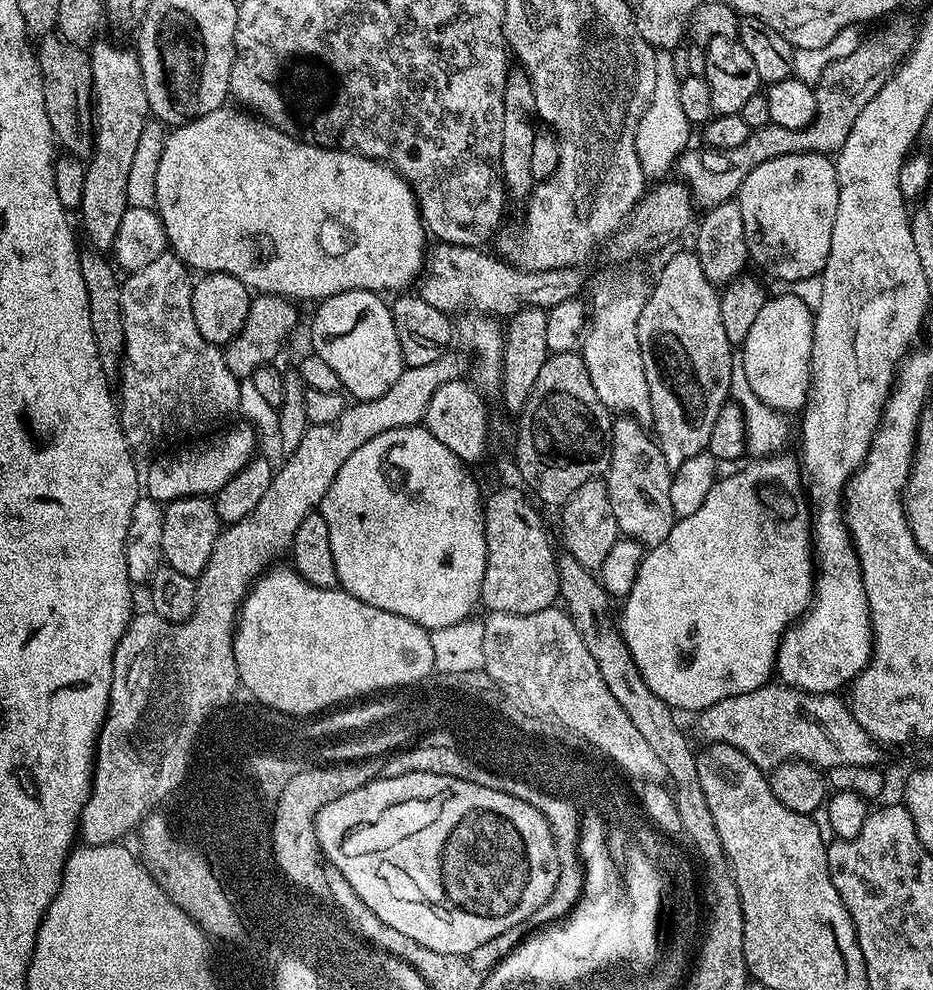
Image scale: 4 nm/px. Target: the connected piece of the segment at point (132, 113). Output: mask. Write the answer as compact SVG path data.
M97 39L90 48L96 144L86 160L86 186L82 189L82 202L78 209L84 232L88 235L87 243L97 250L111 249L114 238L118 236L122 214L126 214L129 207L127 178L130 166L133 165L138 138L150 120L139 55L131 47L119 48L104 39Z

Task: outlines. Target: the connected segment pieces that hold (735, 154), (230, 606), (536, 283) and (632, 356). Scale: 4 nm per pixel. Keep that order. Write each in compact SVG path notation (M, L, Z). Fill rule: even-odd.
M893 19L891 22L893 24L888 24L885 28L880 28L877 32L872 32L856 49L845 51L844 55L832 60L830 66L826 66L826 70L822 70L822 78L814 85L816 90L816 117L812 120L811 124L806 128L799 128L798 130L786 130L785 128L778 128L775 126L769 126L766 128L753 128L748 133L746 142L742 142L742 146L734 146L734 150L718 150L717 148L709 148L707 146L699 146L700 148L695 148L695 146L689 147L685 150L681 156L676 159L674 165L674 172L677 177L683 183L687 184L689 192L692 193L692 199L697 205L701 204L701 209L707 210L709 208L717 208L719 204L724 204L728 200L733 199L739 193L742 182L746 182L746 178L750 174L750 170L754 170L758 166L762 166L762 162L770 162L770 158L782 158L786 154L806 154L807 152L822 152L825 154L835 154L842 150L842 146L846 146L846 138L850 135L850 130L854 127L854 121L857 120L858 114L862 114L862 106L866 106L866 102L870 102L870 98L874 98L878 94L878 90L882 90L882 86L886 83L889 76L895 73L898 65L907 57L908 53L912 51L912 46L916 42L916 33L917 29L914 27L914 24L911 24L908 20L896 20Z
M449 350L442 354L442 358L438 358L438 362L430 362L427 366L414 366L413 368L405 367L402 374L398 374L398 382L394 382L394 386L390 386L390 390L386 390L386 394L382 394L382 398L374 398L373 400L361 400L352 402L344 409L344 413L334 422L322 422L321 424L309 424L302 434L302 442L298 445L298 450L294 454L287 457L283 461L284 465L277 467L272 474L270 482L270 490L266 490L266 494L262 494L262 498L258 502L258 506L254 506L254 510L250 510L250 514L246 514L246 518L242 518L238 522L227 525L221 531L220 536L216 540L214 550L210 554L210 562L206 562L206 566L202 570L202 574L196 580L196 605L194 606L194 614L184 624L168 624L160 626L164 628L156 628L158 625L158 617L155 612L145 611L145 616L140 614L133 615L128 621L128 628L122 634L122 638L118 642L118 646L114 650L114 658L112 659L112 677L110 678L110 694L108 695L108 713L104 719L104 724L100 728L100 737L96 739L96 758L92 770L92 792L88 795L88 801L84 804L84 809L80 815L80 823L78 825L79 835L82 837L85 845L90 844L114 844L123 841L124 835L128 831L135 829L140 821L145 816L153 811L152 800L156 800L156 796L164 796L164 792L168 792L168 788L172 788L172 784L176 784L176 780L180 780L180 776L184 776L184 760L188 760L188 740L192 740L192 732L196 732L196 724L200 724L200 716L204 716L204 712L208 712L208 708L212 708L212 704L220 704L220 700L228 700L228 692L232 692L235 682L238 686L241 685L242 678L222 678L222 670L240 670L238 664L230 664L228 662L228 652L222 656L222 644L208 644L208 650L202 648L202 644L196 644L196 626L194 624L204 624L204 622L214 622L214 624L226 624L226 628L230 630L228 624L238 624L240 612L240 603L244 600L244 595L248 592L248 587L255 585L260 577L269 571L270 565L280 555L287 553L292 546L294 538L294 530L298 530L298 526L302 523L302 518L306 518L306 514L317 511L320 503L324 501L326 490L330 490L330 482L334 482L334 478L338 474L338 470L342 470L342 462L346 462L346 458L350 458L350 454L354 454L354 450L359 450L362 446L366 446L366 442L370 442L370 438L378 438L378 434L382 434L386 430L398 430L399 428L414 428L423 421L426 414L426 406L430 406L430 398L434 398L434 390L438 390L438 386L446 386L446 382L451 380L459 380L465 375L466 360L456 353L456 350Z
M443 242L435 245L437 248L427 253L426 263L422 273L422 279L418 284L418 294L430 306L449 314L467 313L471 310L476 314L487 314L493 318L507 318L512 316L521 308L543 308L545 310L558 306L558 302L579 297L584 288L584 276L581 269L576 266L565 266L562 268L551 268L541 272L526 272L511 264L497 255L490 256L479 247L467 248L457 244L446 244Z
M608 272L592 288L590 300L590 323L582 337L582 355L586 370L590 370L590 382L598 390L598 398L613 413L637 420L645 426L653 423L650 406L650 386L646 386L646 366L642 366L642 350L638 346L638 318L644 309L644 303L650 295L649 285L636 272Z

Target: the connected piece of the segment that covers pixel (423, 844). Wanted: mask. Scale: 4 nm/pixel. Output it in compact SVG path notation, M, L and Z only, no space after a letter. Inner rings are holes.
M402 774L401 776L385 776L372 780L366 786L354 790L350 794L342 794L334 802L330 802L316 815L317 841L324 854L324 859L342 872L342 877L350 882L359 898L366 902L386 924L399 933L414 938L426 950L438 950L438 954L454 954L467 956L476 947L482 946L489 938L502 934L502 930L510 930L510 926L518 926L518 922L526 922L550 894L554 894L554 886L558 886L560 863L554 846L554 838L546 818L530 802L522 802L522 798L514 798L502 790L494 790L490 786L478 786L474 781L452 778L442 774Z

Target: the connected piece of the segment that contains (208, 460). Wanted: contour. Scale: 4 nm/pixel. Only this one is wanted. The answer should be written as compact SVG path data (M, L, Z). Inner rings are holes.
M252 426L232 428L221 436L213 435L209 444L200 444L197 448L188 448L177 456L168 456L165 460L156 460L148 468L148 476L143 477L142 484L146 494L152 500L167 502L186 498L187 496L206 496L220 492L238 470L242 470L253 459L258 432Z

